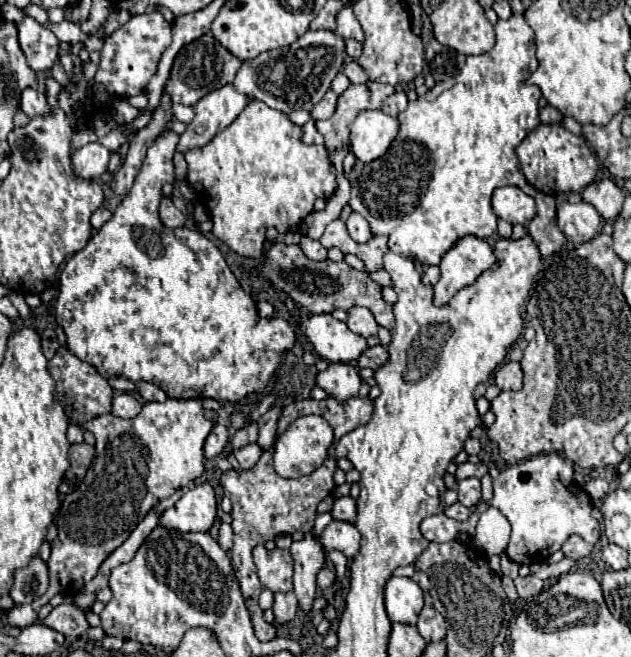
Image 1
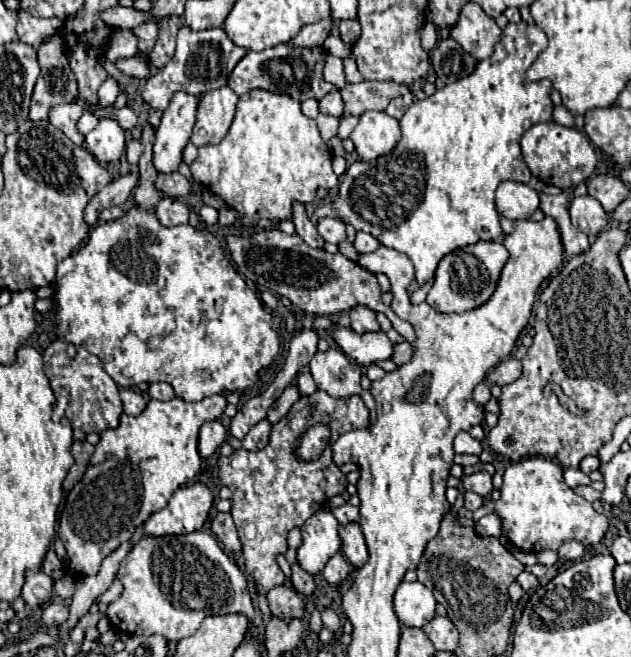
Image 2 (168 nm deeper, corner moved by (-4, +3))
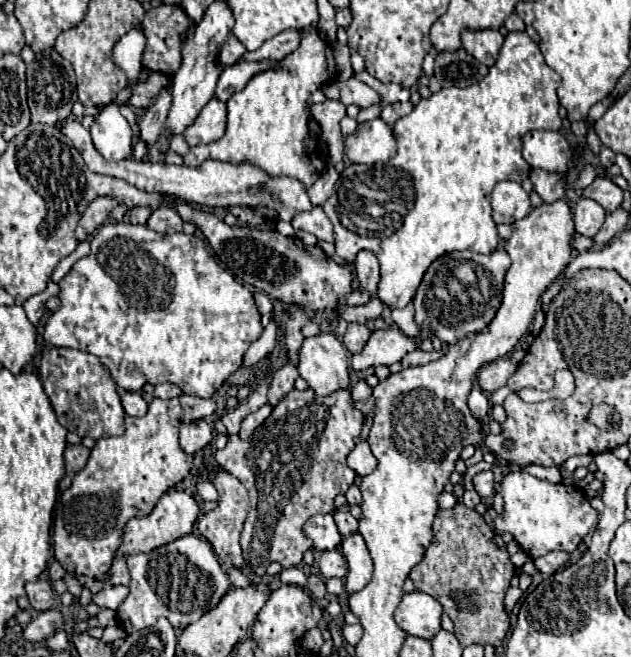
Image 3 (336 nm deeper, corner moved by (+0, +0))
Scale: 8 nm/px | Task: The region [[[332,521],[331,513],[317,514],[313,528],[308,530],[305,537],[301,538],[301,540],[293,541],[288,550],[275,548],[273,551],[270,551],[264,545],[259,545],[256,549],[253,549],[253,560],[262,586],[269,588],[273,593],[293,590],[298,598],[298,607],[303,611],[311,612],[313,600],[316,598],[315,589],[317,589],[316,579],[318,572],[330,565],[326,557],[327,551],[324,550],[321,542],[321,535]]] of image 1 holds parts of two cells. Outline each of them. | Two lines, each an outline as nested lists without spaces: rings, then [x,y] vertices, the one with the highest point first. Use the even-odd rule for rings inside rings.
[[[331,513],[317,514],[313,528],[288,548],[293,559],[293,592],[298,598],[298,607],[306,612],[311,612],[316,598],[318,572],[330,565],[321,535],[332,521]]]
[[[259,545],[252,552],[262,586],[273,593],[293,590],[293,559],[287,549],[275,548],[270,551]]]

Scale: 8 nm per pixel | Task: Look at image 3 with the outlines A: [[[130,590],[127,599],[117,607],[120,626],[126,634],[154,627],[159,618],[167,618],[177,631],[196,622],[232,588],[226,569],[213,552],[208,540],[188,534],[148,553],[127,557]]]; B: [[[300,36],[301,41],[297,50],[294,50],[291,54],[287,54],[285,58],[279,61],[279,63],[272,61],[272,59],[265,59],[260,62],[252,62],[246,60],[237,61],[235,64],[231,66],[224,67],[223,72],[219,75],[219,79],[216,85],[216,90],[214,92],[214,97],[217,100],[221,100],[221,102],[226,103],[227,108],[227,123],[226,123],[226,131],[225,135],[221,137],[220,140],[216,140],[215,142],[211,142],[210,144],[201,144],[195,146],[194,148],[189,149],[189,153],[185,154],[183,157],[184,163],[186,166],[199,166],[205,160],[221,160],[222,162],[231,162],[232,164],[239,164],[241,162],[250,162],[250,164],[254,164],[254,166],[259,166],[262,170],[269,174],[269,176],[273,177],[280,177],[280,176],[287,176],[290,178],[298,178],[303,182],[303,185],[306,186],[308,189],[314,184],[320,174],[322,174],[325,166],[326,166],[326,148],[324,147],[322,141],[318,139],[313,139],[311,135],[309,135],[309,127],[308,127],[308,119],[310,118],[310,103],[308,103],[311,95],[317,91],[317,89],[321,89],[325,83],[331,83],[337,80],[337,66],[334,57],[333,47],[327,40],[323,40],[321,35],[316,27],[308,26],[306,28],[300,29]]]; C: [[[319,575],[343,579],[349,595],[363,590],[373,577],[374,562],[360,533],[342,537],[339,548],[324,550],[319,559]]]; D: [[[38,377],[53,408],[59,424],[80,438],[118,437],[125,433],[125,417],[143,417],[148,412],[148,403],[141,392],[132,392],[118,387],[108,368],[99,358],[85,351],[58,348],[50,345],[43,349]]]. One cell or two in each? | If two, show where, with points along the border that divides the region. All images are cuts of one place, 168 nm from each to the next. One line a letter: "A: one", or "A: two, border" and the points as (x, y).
A: one
B: two, border (277, 63), (274, 68), (263, 69), (256, 73), (226, 102)
C: two, border (339, 548), (347, 565), (344, 579)
D: two, border (117, 386), (115, 388), (126, 414)

